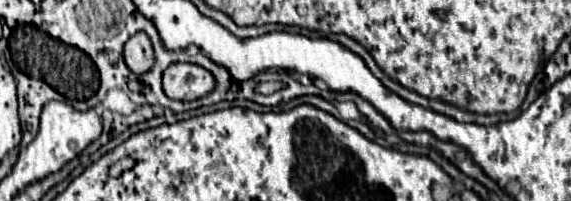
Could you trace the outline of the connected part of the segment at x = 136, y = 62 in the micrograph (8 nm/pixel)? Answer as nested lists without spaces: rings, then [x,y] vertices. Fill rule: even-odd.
[[[138,32],[126,42],[124,62],[134,74],[144,74],[154,66],[154,50],[146,32]]]

